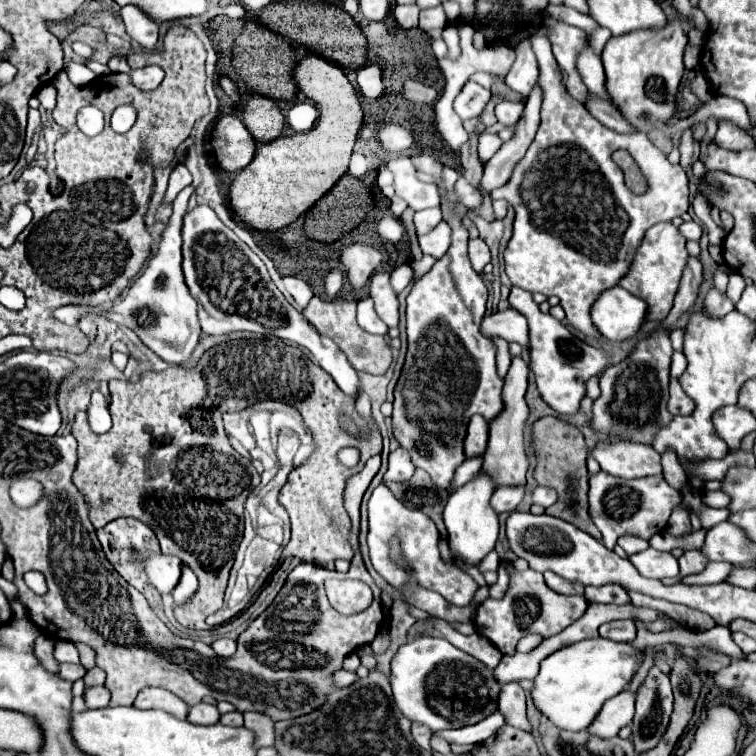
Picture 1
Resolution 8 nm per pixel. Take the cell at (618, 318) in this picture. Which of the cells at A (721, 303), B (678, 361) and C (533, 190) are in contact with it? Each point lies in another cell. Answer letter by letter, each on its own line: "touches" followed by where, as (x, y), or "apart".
A: apart
B: apart
C: touches (590, 311)

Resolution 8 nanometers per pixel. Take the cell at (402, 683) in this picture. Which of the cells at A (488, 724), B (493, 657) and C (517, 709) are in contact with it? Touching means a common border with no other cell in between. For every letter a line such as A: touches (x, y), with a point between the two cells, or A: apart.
A: touches (468, 725)
B: touches (464, 651)
C: touches (497, 697)

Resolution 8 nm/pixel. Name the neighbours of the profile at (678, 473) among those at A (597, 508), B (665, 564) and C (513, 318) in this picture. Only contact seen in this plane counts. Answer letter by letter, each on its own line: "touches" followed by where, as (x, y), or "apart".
A: touches (669, 484)
B: apart
C: apart

